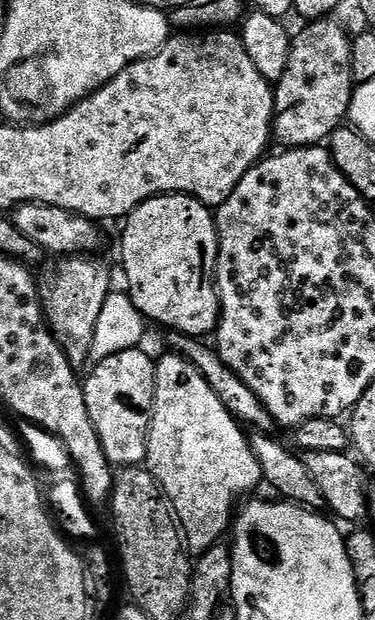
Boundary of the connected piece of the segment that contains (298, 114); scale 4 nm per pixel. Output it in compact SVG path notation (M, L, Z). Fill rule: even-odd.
M325 17L322 19L311 20L300 32L295 32L292 39L292 48L290 49L290 61L286 61L286 73L282 73L280 82L275 84L275 114L272 117L272 131L271 138L284 149L291 149L294 147L315 147L323 144L329 137L331 137L338 128L348 119L348 110L352 104L352 93L354 90L354 84L352 81L352 70L350 69L350 53L352 52L352 39L350 35L344 32L344 27L340 23L335 23L335 18Z

